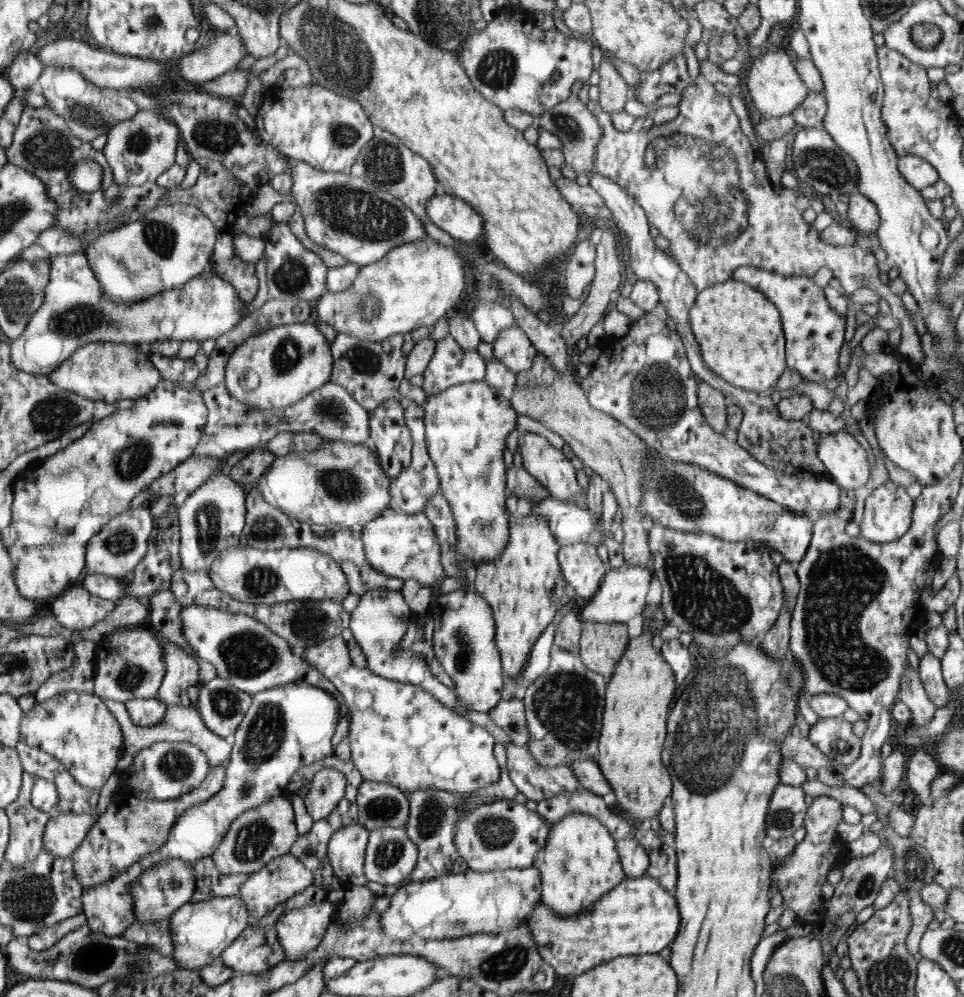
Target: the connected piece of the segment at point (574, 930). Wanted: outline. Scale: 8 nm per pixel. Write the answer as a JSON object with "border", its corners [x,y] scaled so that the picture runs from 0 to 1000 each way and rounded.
{"border":[[[671,877],[662,881],[649,879],[645,889],[633,893],[624,905],[603,917],[584,921],[560,903],[539,929],[553,938],[557,953],[579,978],[598,981],[639,959],[678,957],[696,949],[705,933],[706,917],[699,899],[693,895],[683,882]]]}

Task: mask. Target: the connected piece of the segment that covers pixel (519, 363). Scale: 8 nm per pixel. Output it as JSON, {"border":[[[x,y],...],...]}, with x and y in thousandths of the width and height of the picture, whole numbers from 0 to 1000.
{"border":[[[538,327],[521,331],[511,343],[511,359],[521,361],[523,367],[529,369],[534,376],[550,371],[556,355],[556,349]]]}

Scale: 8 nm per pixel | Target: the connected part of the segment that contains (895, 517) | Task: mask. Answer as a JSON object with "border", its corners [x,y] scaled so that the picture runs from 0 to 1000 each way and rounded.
{"border":[[[919,482],[898,501],[891,538],[908,545],[934,540],[944,530],[947,507],[946,499],[936,487]]]}

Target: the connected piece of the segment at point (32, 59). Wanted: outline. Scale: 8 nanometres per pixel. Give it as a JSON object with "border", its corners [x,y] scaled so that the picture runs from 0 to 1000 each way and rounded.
{"border":[[[34,48],[25,50],[15,57],[13,64],[9,66],[8,78],[15,90],[29,91],[35,87],[36,82],[40,80],[45,70],[45,64],[35,54]]]}

